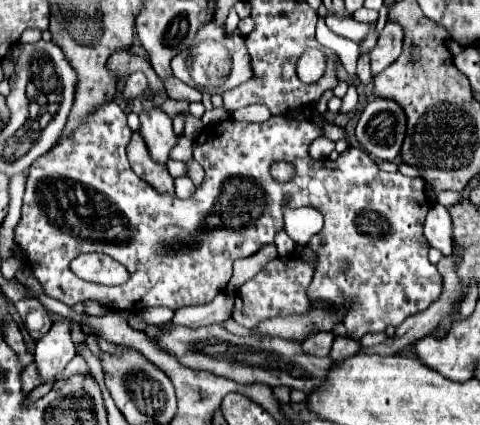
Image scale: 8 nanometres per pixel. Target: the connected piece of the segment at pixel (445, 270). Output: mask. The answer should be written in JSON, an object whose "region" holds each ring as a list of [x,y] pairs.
{"region":[[[453,256],[441,258],[437,262],[437,270],[439,274],[445,278],[445,290],[439,296],[437,302],[433,302],[425,312],[413,314],[409,316],[395,332],[393,338],[387,338],[383,344],[379,346],[369,346],[369,348],[361,348],[359,352],[363,354],[379,354],[379,356],[395,356],[399,352],[403,352],[407,346],[413,346],[417,338],[427,336],[429,332],[433,332],[439,324],[439,320],[451,312],[457,310],[455,300],[461,294],[461,284],[457,280],[457,272],[455,272],[457,260]]]}

